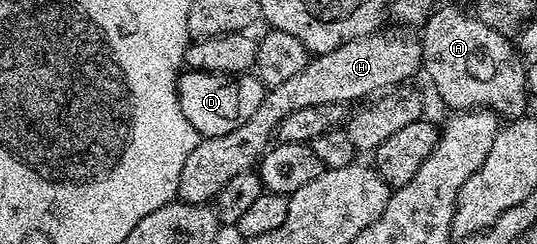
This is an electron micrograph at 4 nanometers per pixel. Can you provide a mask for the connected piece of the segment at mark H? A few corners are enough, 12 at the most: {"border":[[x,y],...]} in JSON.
{"border":[[405,28],[313,56],[257,112],[201,138],[179,198],[207,203],[251,171],[278,125],[409,82],[422,43]]}

